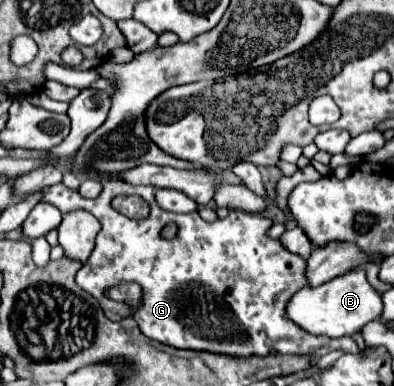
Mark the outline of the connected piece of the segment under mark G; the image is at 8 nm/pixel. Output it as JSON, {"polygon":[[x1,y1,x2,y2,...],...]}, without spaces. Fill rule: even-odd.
{"polygon":[[101,177,103,191,95,199,85,199,79,195,79,191,67,189,63,183,49,185,39,189,41,195,39,203,51,203,61,213,71,213,77,209,89,211,95,215,101,223,101,231,97,235,97,251,93,251,91,259,77,271,77,285,91,293,107,317,121,319,125,315,125,307,121,303,115,303,103,295,107,287,119,285,123,281,135,281,143,289,141,305,133,311,133,319,137,321,143,335,149,339,155,339,159,343,177,347,177,349,195,349,195,351,211,351,219,355,231,355,231,357,251,357,251,355,309,355,313,361,319,357,331,353,331,351,343,351,343,353,361,353,357,349,355,341,351,337,313,337,299,329,295,323,285,319,285,297,291,297,299,289,307,285,305,281,305,261,301,257,295,257,289,253,277,239,269,239,265,233,271,227,271,221,263,215,253,215,247,211,229,211,225,219,215,219,213,223,207,223,199,217,199,213,167,213,165,209,159,209,155,203,155,187,153,185,127,185,125,181,119,181,115,177],[115,195,139,195,151,205,151,215,143,221,133,221,121,213,117,213,111,207,111,199],[167,223,177,223,179,233,175,239,167,241,161,237,161,229]]}

